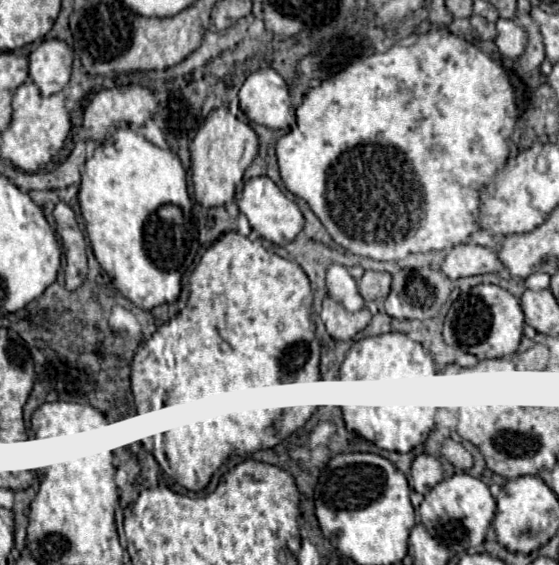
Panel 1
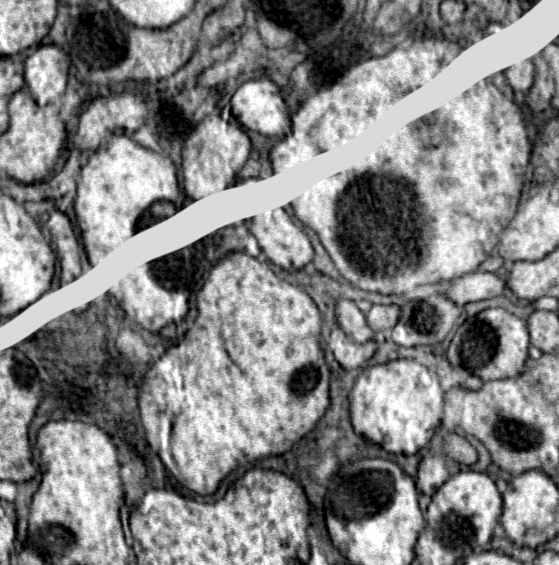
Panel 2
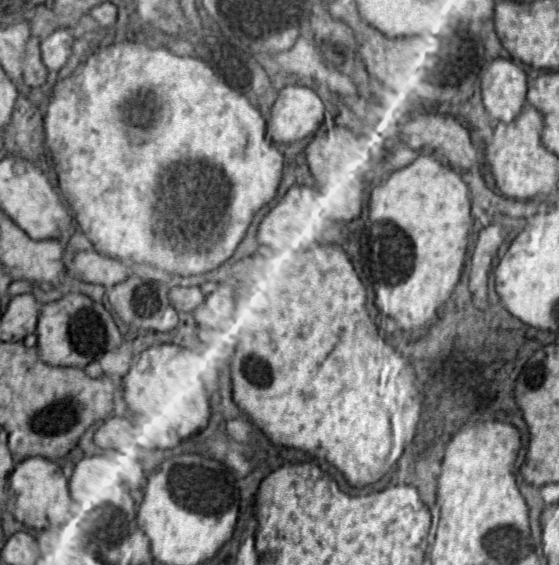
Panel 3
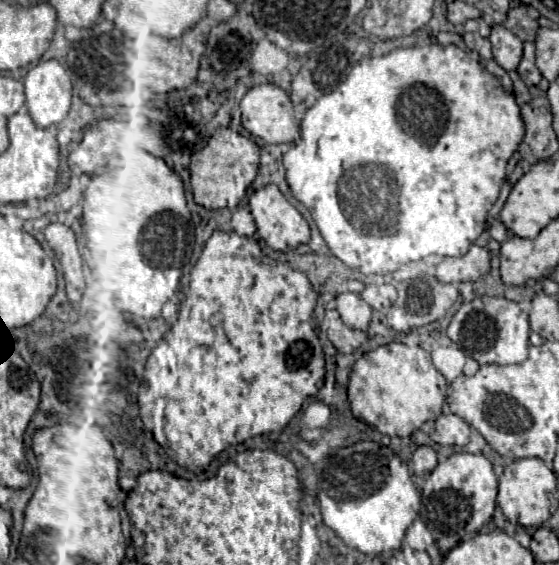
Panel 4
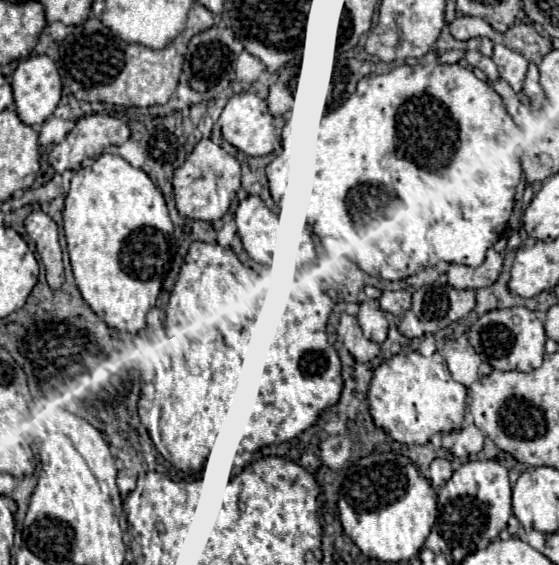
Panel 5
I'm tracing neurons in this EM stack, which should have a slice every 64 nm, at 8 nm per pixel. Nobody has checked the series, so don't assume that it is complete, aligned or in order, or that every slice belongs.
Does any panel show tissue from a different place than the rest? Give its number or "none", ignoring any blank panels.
none

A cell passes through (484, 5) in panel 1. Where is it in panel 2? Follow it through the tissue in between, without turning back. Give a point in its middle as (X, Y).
(472, 13)

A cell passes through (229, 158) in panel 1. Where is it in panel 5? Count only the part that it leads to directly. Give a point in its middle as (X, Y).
(204, 187)

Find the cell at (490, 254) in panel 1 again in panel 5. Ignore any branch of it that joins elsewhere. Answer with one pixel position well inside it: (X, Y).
(461, 277)

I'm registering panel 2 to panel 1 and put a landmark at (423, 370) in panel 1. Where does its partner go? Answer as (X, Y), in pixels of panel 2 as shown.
(429, 393)

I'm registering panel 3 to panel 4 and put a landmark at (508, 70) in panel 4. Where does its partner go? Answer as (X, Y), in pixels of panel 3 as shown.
(56, 71)

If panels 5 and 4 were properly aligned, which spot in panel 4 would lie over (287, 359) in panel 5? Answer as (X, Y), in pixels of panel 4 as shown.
(272, 352)

